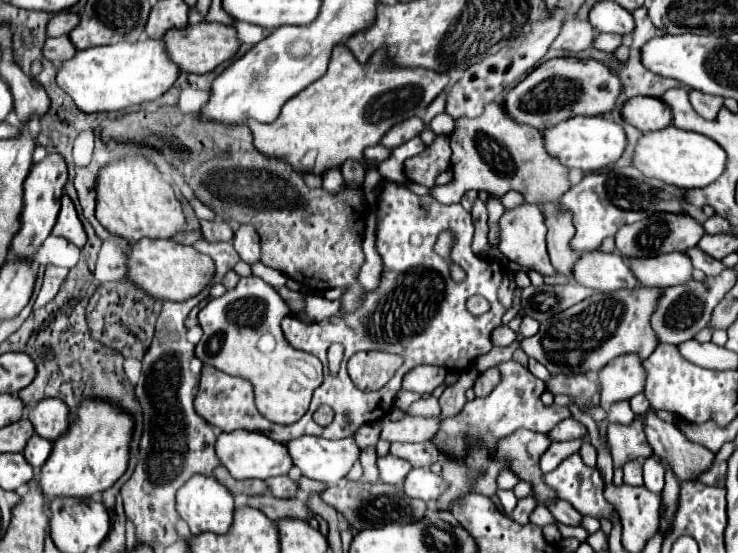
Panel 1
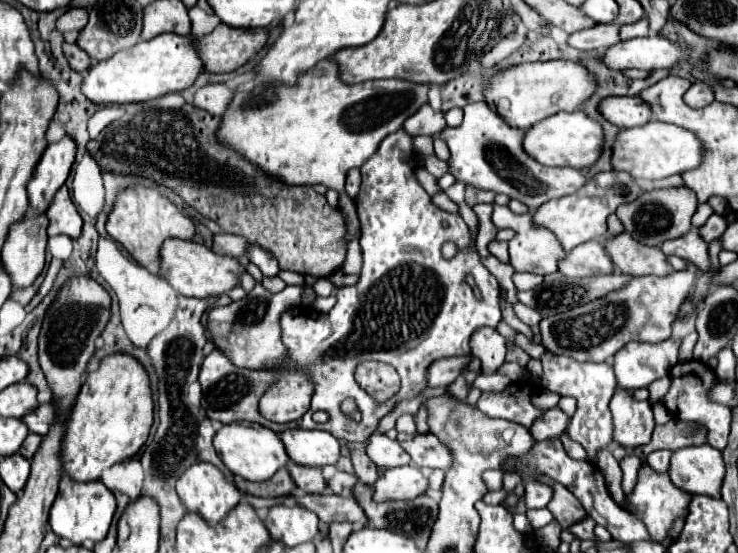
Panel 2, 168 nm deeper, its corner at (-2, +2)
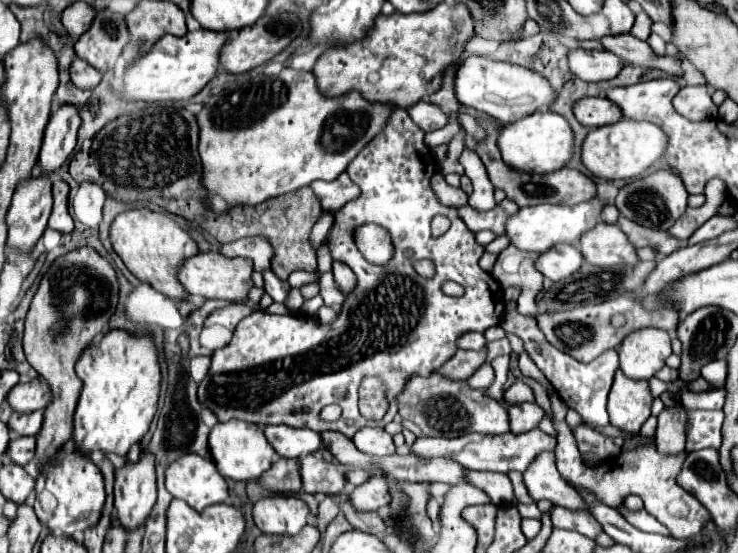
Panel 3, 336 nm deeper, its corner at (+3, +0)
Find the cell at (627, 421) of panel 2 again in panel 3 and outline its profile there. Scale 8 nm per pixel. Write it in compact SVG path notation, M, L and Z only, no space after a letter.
M616 371L614 385L608 395L610 423L628 435L638 435L642 423L650 417L650 405L652 395L648 383L636 383L622 371Z

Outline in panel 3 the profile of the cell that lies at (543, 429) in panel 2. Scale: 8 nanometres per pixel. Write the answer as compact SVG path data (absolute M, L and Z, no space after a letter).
M536 403L512 405L512 407L508 407L508 415L510 415L510 429L516 435L536 429L540 425L540 421L544 419L544 411Z

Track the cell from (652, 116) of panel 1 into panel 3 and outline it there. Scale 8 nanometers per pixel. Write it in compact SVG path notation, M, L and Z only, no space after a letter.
M606 97L582 99L576 103L576 119L580 119L586 127L602 127L618 123L622 119L622 109Z

